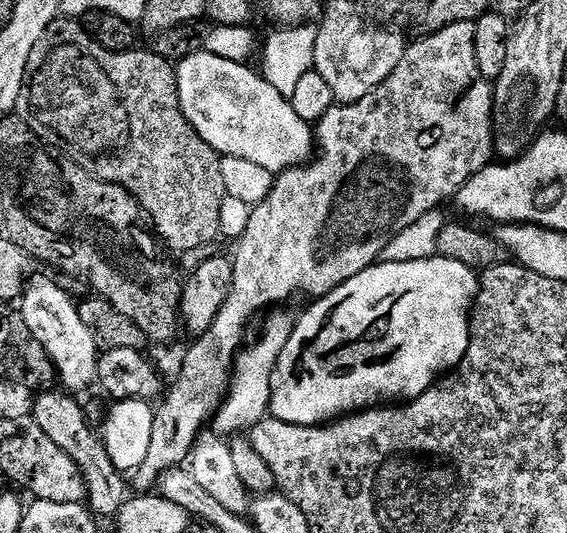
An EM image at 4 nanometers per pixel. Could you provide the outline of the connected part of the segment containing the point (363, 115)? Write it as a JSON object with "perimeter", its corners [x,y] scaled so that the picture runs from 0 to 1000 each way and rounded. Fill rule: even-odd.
{"perimeter":[[[811,39],[801,47],[781,51],[771,62],[744,68],[744,77],[735,77],[730,84],[727,79],[716,90],[711,111],[704,111],[704,126],[697,126],[697,133],[690,133],[686,146],[675,156],[668,156],[668,163],[661,163],[661,171],[654,171],[654,178],[640,178],[640,186],[633,186],[617,197],[589,195],[587,203],[577,208],[577,216],[570,216],[570,223],[557,229],[557,293],[540,308],[522,310],[517,317],[506,317],[501,325],[487,326],[471,373],[464,373],[464,381],[444,386],[446,402],[443,411],[436,411],[436,433],[429,433],[429,441],[416,447],[414,460],[418,460],[418,469],[407,475],[411,493],[411,537],[407,546],[400,553],[386,591],[379,591],[379,606],[360,629],[346,634],[339,642],[342,647],[328,659],[326,672],[319,677],[319,694],[312,700],[312,717],[300,730],[296,724],[287,750],[275,762],[270,777],[266,841],[259,846],[259,861],[252,861],[252,869],[231,895],[233,916],[243,927],[261,927],[279,908],[289,886],[312,874],[325,874],[335,863],[340,837],[347,833],[356,818],[358,807],[354,803],[362,797],[362,786],[365,782],[374,784],[381,777],[393,747],[399,743],[400,717],[406,713],[407,694],[418,675],[420,662],[425,660],[434,645],[432,615],[437,614],[439,600],[459,580],[469,578],[467,582],[473,582],[476,576],[494,574],[489,572],[494,565],[506,563],[508,557],[517,555],[520,550],[540,550],[545,561],[575,557],[586,542],[612,531],[612,523],[633,516],[633,508],[667,495],[668,484],[677,477],[683,456],[693,443],[721,426],[725,418],[732,418],[732,411],[743,411],[746,403],[753,403],[762,392],[778,392],[780,379],[788,375],[790,370],[792,375],[804,371],[806,360],[817,351],[817,343],[824,343],[824,336],[831,336],[845,321],[857,317],[871,300],[869,159],[861,150],[852,148],[845,133],[845,118],[838,111],[838,58],[834,49],[836,41],[832,39]]]}

